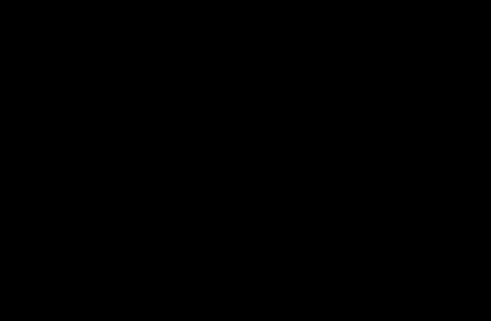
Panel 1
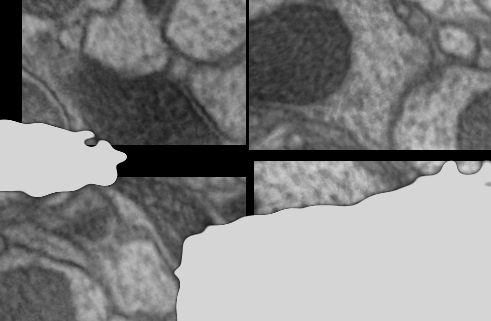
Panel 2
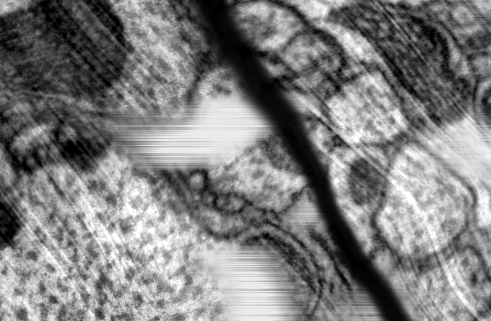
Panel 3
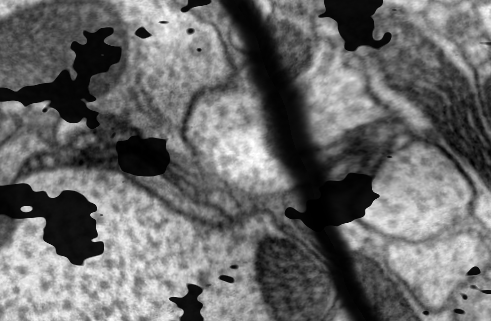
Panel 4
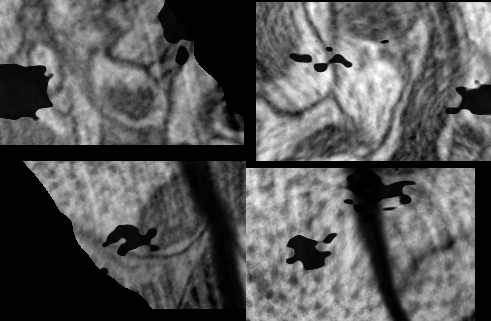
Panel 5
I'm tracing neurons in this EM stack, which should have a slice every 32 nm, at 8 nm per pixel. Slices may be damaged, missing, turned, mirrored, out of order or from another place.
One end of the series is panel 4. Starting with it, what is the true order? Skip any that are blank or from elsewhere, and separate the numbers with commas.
4, 5, 2, 3

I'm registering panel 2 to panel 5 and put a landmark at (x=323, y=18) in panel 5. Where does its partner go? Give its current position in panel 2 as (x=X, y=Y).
(x=64, y=249)

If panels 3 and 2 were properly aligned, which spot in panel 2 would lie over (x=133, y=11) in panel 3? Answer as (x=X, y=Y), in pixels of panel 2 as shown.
(x=360, y=24)

